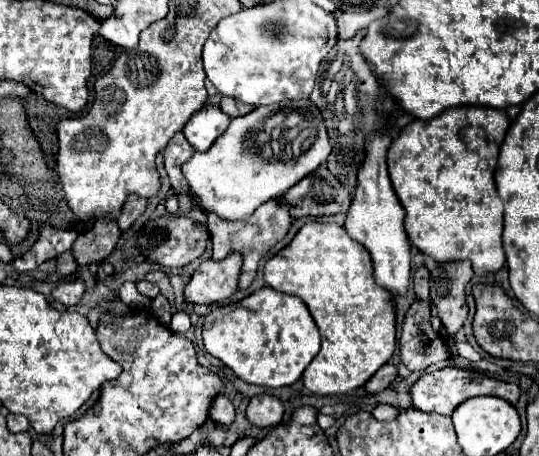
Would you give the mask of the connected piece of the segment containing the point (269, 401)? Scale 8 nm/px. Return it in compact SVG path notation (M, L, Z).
M256 395L250 399L250 405L246 409L246 417L260 427L270 427L270 425L278 425L282 421L284 415L284 405L278 397L274 395Z

